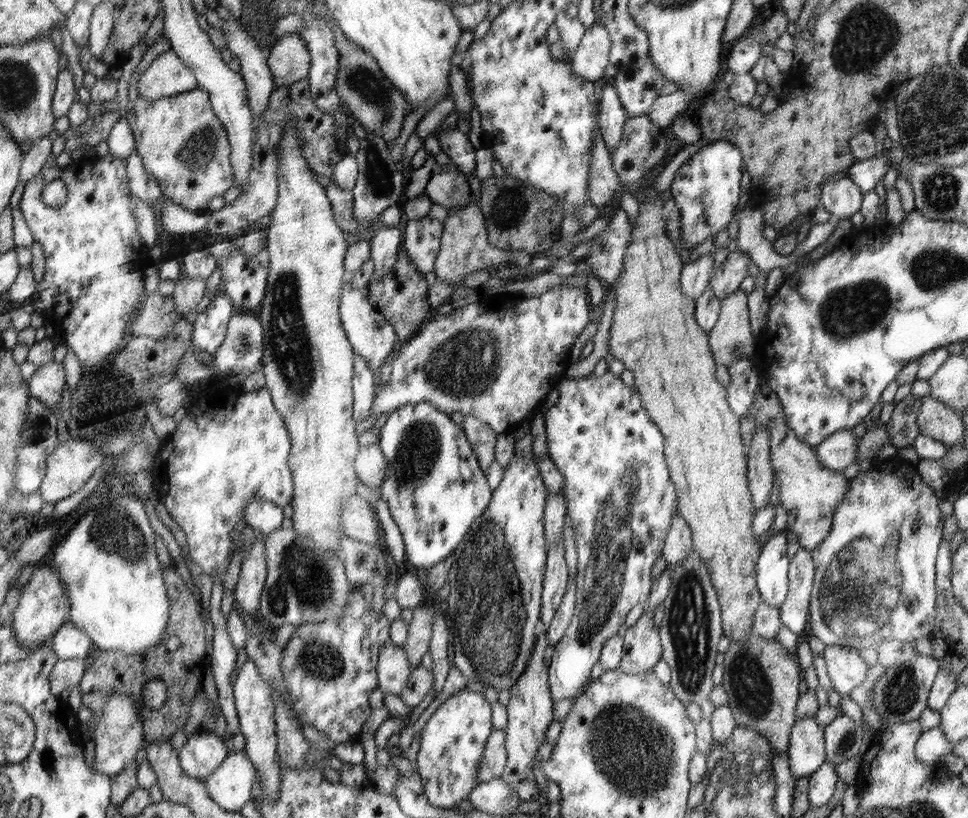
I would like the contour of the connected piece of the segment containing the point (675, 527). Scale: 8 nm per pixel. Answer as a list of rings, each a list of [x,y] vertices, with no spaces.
[[[675,512],[672,517],[672,525],[666,535],[666,544],[664,544],[664,558],[668,566],[680,564],[693,551],[693,542],[691,540],[691,531],[684,517]]]

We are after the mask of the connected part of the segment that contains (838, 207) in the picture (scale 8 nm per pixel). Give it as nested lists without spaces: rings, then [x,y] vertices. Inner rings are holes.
[[[847,171],[833,174],[823,185],[822,203],[833,219],[845,219],[856,214],[862,203],[862,191]]]

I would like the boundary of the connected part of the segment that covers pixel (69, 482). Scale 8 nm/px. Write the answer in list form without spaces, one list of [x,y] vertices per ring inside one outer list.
[[[70,438],[67,442],[58,443],[54,453],[46,460],[46,473],[41,487],[37,490],[43,498],[43,502],[55,504],[72,496],[74,492],[80,490],[92,478],[96,468],[102,465],[102,460],[106,459],[106,454],[102,454],[90,442],[84,440],[74,440]]]

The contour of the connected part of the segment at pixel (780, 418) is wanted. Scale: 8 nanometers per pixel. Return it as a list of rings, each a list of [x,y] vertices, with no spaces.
[[[758,386],[754,393],[754,405],[746,417],[740,418],[743,442],[750,444],[758,430],[768,434],[770,442],[770,462],[774,478],[778,479],[779,502],[788,512],[787,527],[798,538],[801,547],[814,550],[831,534],[837,506],[847,496],[849,478],[844,474],[829,470],[820,463],[818,452],[807,443],[801,442],[788,427],[779,396],[772,390]]]

